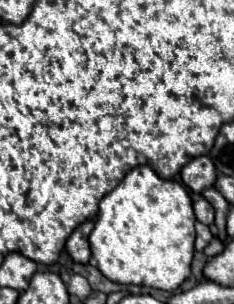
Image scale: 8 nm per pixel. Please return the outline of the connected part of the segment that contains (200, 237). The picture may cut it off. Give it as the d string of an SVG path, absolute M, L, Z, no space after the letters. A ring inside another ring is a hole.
M196 223L196 245L194 245L194 249L202 251L210 241L212 241L210 229L204 223Z

